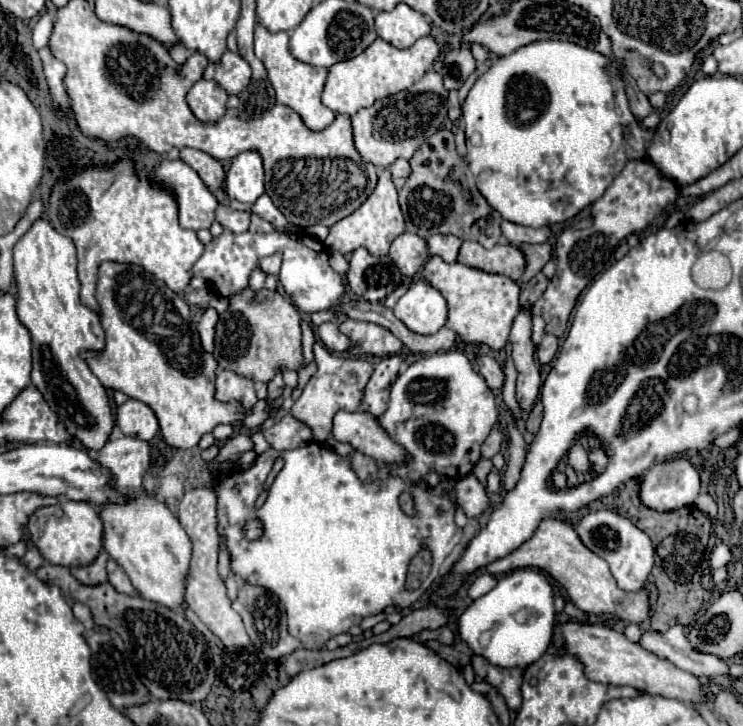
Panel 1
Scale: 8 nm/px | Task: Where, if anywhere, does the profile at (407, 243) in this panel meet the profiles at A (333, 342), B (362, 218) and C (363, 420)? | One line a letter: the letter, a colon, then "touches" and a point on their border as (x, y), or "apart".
A: apart
B: touches (393, 240)
C: apart

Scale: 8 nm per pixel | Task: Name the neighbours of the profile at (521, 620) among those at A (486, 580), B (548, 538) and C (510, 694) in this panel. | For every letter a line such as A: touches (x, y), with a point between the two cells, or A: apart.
A: touches (488, 591)
B: touches (523, 568)
C: touches (497, 665)

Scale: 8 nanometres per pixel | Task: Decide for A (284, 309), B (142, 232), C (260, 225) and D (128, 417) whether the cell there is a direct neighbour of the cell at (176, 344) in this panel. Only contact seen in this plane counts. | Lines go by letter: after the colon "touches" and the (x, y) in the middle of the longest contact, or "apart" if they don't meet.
A: touches (215, 359)
B: touches (135, 265)
C: apart
D: touches (151, 409)

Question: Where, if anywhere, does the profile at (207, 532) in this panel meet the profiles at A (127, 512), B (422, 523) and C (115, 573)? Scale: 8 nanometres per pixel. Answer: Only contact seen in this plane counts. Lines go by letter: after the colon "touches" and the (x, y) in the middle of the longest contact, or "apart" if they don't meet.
A: touches (191, 555)
B: touches (216, 513)
C: apart

